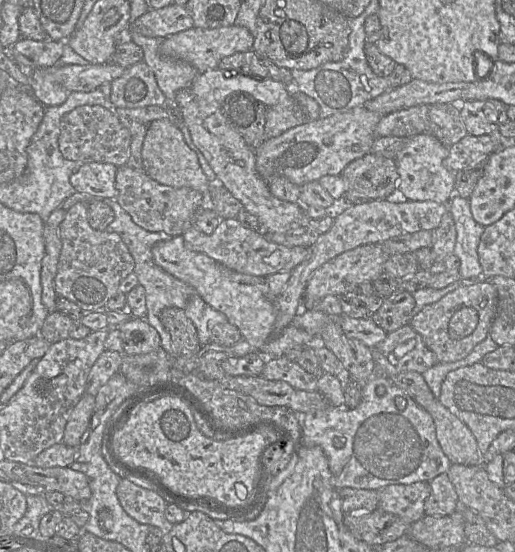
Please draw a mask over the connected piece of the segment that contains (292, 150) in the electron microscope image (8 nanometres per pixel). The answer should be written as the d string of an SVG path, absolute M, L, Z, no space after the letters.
M357 106L324 119L305 121L254 149L256 171L266 182L284 177L297 186L318 181L326 175L340 175L350 162L369 153L381 118L378 113Z

